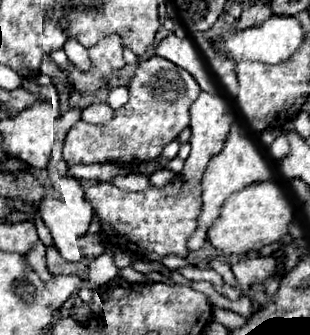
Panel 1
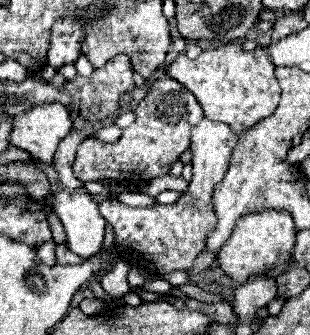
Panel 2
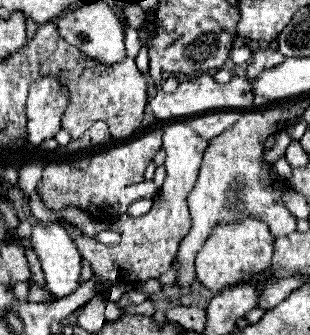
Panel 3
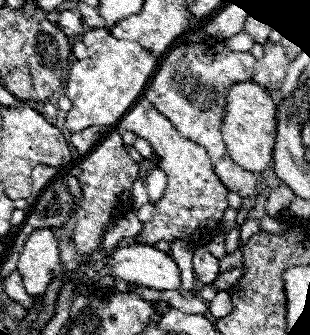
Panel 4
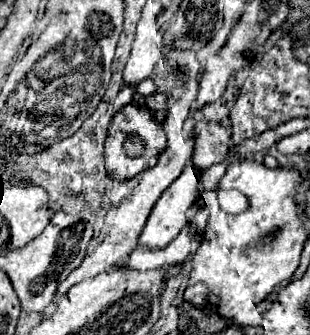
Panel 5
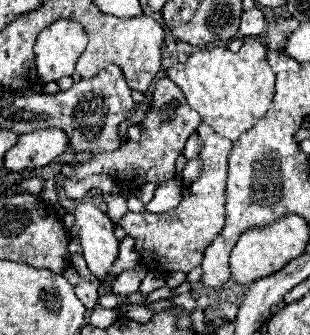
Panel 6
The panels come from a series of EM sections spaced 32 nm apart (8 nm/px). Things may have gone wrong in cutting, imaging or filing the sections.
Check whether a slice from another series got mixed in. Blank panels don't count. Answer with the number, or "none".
5

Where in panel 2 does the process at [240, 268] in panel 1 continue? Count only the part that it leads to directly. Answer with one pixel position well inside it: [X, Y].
[249, 298]

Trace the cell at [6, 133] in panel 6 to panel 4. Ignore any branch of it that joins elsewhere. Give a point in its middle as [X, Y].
[13, 283]

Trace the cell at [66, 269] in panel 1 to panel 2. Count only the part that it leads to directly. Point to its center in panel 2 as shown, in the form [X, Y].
[64, 255]

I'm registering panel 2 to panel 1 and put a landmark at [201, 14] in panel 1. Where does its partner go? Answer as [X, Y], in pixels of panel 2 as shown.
[236, 20]

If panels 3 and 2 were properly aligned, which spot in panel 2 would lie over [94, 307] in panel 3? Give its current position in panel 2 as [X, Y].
[118, 269]

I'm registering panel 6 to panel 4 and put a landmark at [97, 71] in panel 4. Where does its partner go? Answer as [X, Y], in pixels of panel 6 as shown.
[228, 67]

